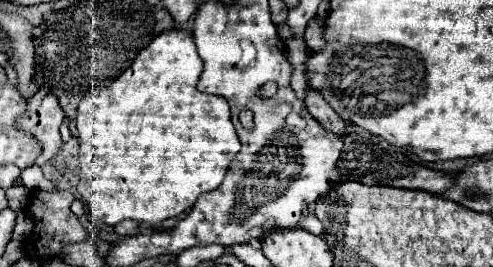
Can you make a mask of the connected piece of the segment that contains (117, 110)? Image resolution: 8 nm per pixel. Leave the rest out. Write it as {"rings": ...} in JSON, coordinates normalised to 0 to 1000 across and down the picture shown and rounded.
{"rings":[[[335,112],[331,127],[323,127],[318,142],[310,142],[310,157],[302,157],[282,202],[278,217],[266,232],[266,247],[241,277],[237,292],[229,292],[217,322],[193,322],[185,330],[172,360],[168,360],[168,382],[160,390],[160,412],[156,412],[156,487],[160,487],[160,517],[164,517],[164,569],[160,569],[160,622],[164,622],[164,682],[160,682],[160,719],[168,734],[168,749],[176,757],[176,779],[181,779],[181,801],[213,839],[237,839],[245,824],[278,824],[278,831],[298,831],[298,839],[323,839],[327,824],[339,824],[339,816],[351,816],[367,794],[379,794],[387,787],[391,757],[400,749],[404,727],[412,719],[424,719],[424,712],[436,712],[452,667],[456,667],[456,644],[465,629],[465,607],[473,599],[473,584],[489,562],[489,532],[481,517],[481,494],[473,479],[473,457],[469,457],[469,404],[460,390],[460,375],[452,360],[440,360],[440,352],[416,352],[416,345],[404,345],[400,337],[400,307],[404,307],[404,285],[412,270],[412,232],[396,187],[396,150],[391,150],[391,120],[387,112]]]}

